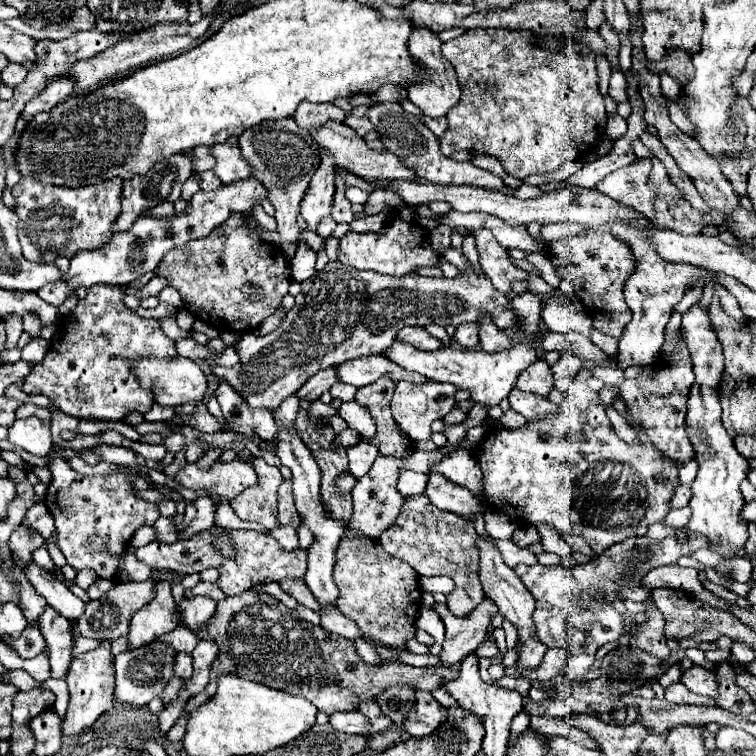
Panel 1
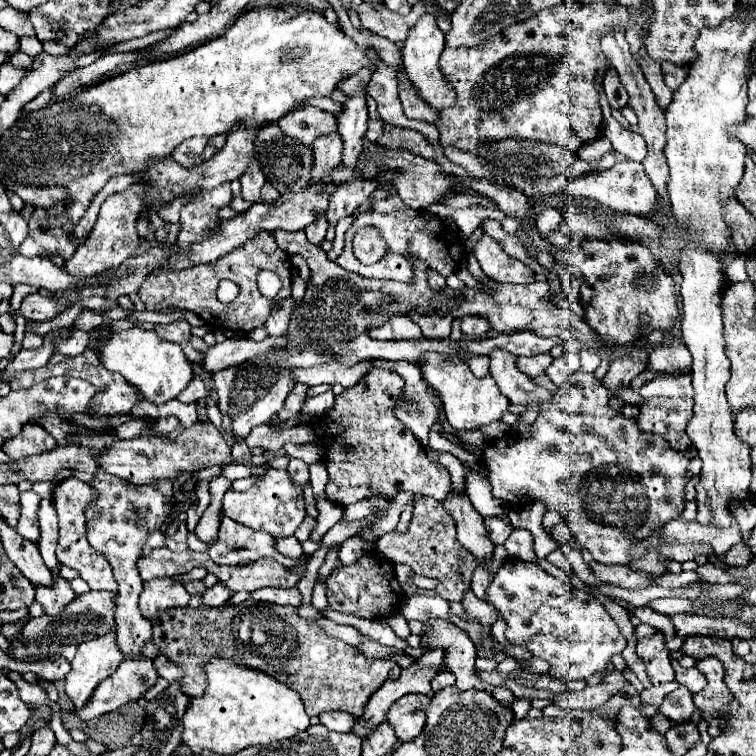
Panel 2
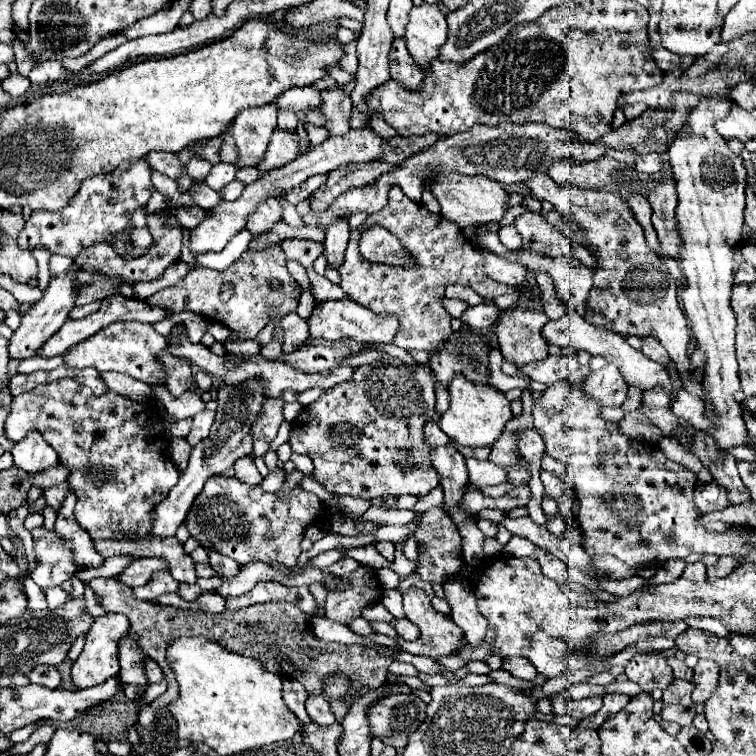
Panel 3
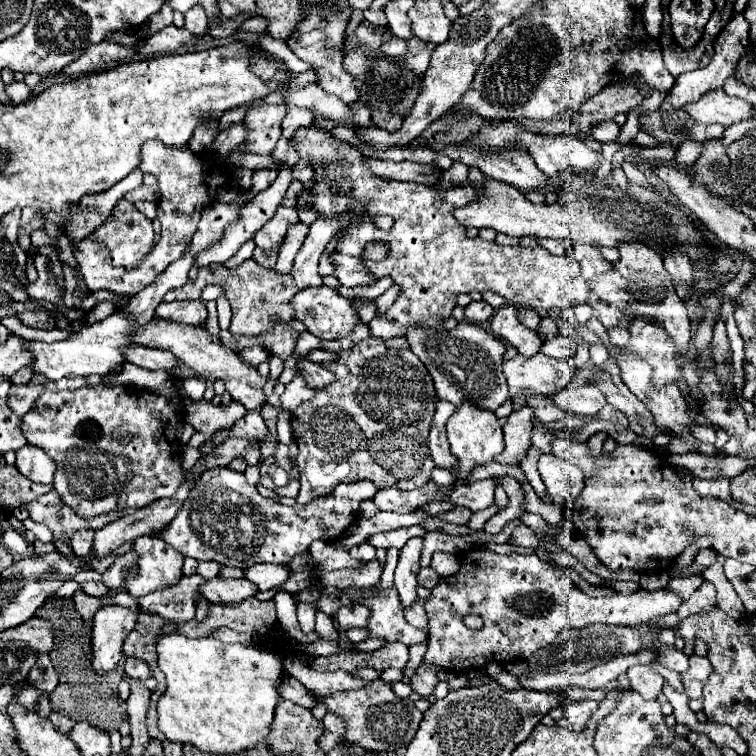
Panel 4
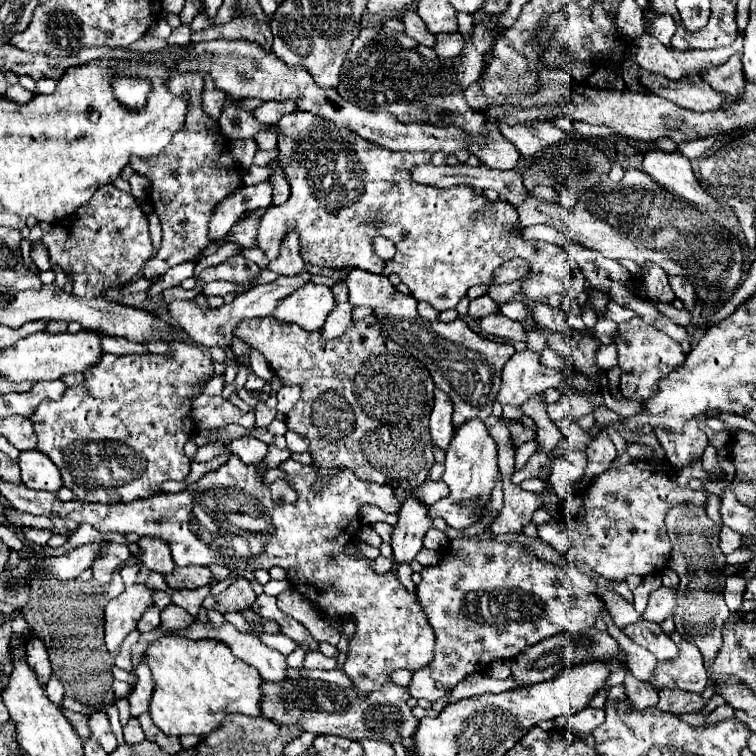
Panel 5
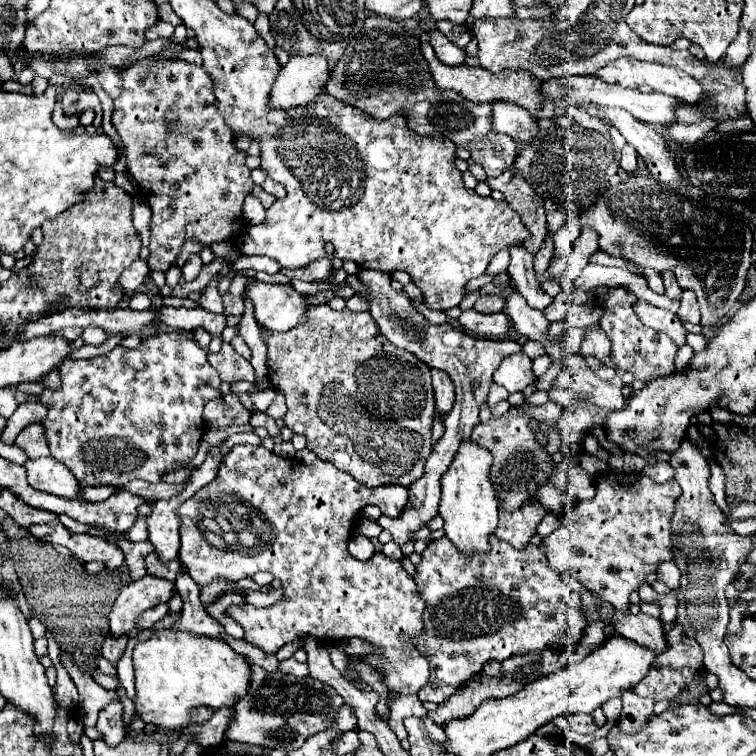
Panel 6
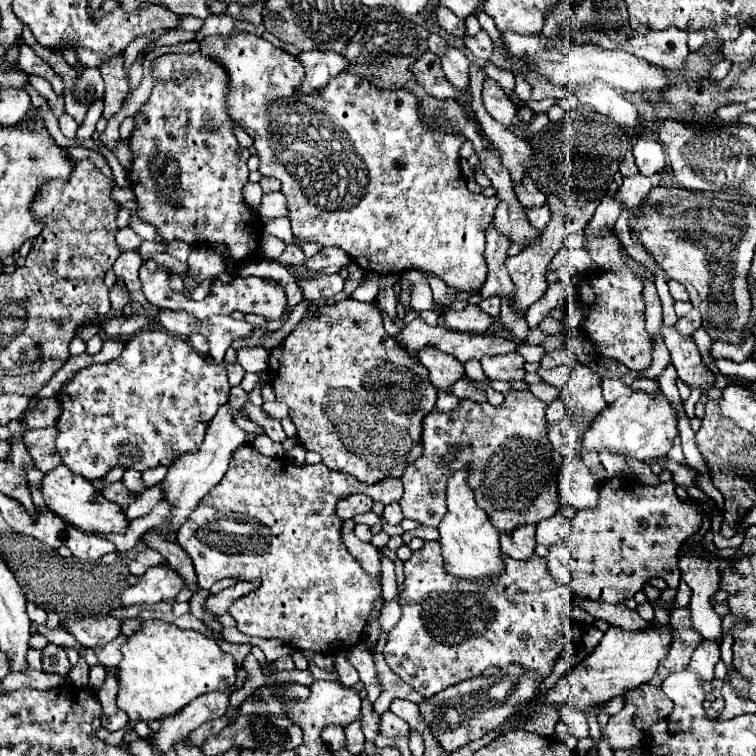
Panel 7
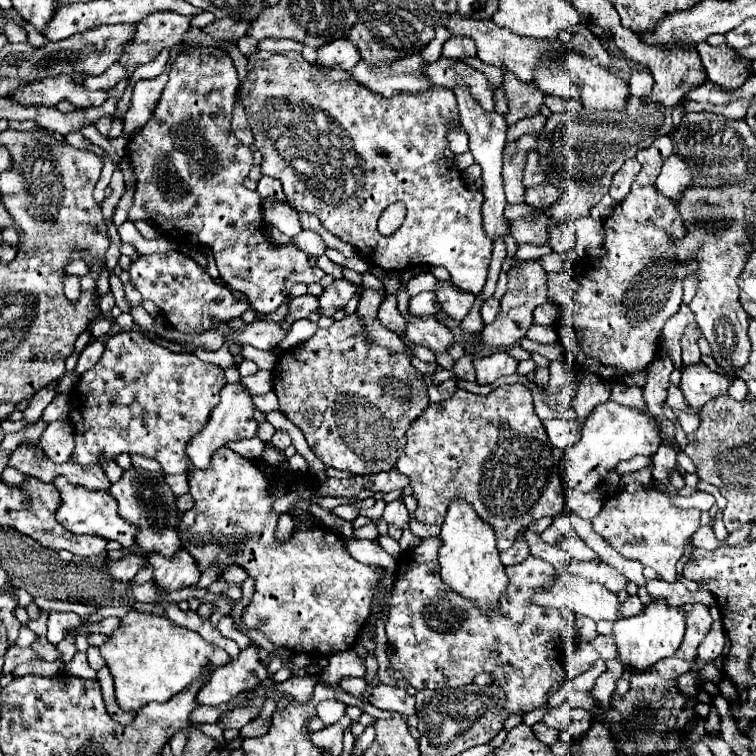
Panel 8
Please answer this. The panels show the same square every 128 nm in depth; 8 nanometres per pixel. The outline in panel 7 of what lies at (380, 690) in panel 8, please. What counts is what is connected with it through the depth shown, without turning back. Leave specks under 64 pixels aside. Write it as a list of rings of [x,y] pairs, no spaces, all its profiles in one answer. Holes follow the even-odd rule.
[[[392,700],[390,710],[398,718],[402,718],[410,726],[410,730],[414,730],[414,732],[418,732],[418,726],[426,726],[426,722],[424,722],[424,718],[422,718],[422,714],[418,710],[418,704],[414,704],[414,702],[408,702],[408,700]]]

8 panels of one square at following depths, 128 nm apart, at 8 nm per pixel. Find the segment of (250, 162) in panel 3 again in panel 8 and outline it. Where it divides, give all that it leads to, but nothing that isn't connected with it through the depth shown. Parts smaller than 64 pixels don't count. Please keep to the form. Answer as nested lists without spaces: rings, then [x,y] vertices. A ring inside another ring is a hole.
[[[334,40],[332,44],[326,44],[318,50],[316,66],[318,68],[340,68],[340,70],[352,70],[360,60],[360,54],[356,52],[356,46],[352,42]]]

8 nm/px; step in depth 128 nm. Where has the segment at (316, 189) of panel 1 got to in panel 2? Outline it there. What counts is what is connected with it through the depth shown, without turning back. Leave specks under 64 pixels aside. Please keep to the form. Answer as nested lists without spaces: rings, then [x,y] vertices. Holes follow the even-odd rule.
[[[332,132],[328,136],[320,136],[312,142],[314,150],[314,168],[312,168],[312,184],[314,186],[326,186],[330,172],[340,164],[342,156],[342,140],[338,132]]]

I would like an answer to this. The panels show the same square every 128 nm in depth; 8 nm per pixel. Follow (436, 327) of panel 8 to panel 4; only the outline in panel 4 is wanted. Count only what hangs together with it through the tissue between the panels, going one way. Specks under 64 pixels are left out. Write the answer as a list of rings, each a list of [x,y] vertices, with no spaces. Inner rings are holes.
[[[438,400],[436,404],[436,414],[432,420],[432,428],[430,428],[430,436],[428,436],[428,448],[432,454],[432,460],[438,468],[444,468],[448,472],[452,472],[452,468],[456,468],[456,456],[450,452],[448,448],[448,440],[446,440],[446,420],[448,416],[452,416],[452,412],[456,410],[454,404],[442,402]]]

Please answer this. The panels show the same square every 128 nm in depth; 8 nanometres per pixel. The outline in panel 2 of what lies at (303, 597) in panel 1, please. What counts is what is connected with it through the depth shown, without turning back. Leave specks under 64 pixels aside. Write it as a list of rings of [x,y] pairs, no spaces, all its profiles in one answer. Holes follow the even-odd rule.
[[[260,588],[252,592],[250,600],[268,600],[274,604],[290,604],[290,606],[300,606],[302,594],[298,588]]]

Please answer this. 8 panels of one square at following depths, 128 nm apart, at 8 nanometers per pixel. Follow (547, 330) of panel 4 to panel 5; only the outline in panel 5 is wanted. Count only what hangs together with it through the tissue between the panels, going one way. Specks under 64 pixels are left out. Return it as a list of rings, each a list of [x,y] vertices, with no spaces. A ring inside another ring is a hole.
[[[530,328],[528,330],[528,350],[532,350],[532,352],[540,352],[544,346],[546,346],[546,342],[548,342],[548,338],[546,338],[546,334],[544,332],[540,332],[540,330],[536,330],[536,328]]]

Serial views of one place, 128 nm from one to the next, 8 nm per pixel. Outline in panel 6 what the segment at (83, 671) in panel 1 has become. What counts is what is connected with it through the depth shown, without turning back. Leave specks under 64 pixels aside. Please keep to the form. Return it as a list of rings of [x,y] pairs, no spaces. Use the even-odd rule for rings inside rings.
[[[144,576],[120,590],[112,610],[110,610],[110,634],[114,638],[128,634],[140,614],[154,608],[156,604],[164,604],[172,598],[174,584],[168,584],[164,578]]]

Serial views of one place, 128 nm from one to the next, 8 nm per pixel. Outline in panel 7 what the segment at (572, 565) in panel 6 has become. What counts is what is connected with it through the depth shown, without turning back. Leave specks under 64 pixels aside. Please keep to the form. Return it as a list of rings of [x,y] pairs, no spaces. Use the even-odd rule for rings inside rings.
[[[618,478],[608,480],[600,488],[600,500],[590,510],[580,510],[572,520],[572,536],[570,540],[560,540],[558,544],[548,548],[548,570],[550,574],[568,586],[574,594],[598,602],[624,604],[624,600],[632,598],[650,578],[664,578],[670,588],[678,588],[680,570],[678,570],[678,550],[682,542],[698,532],[702,524],[702,514],[696,506],[684,504],[676,492],[672,482],[662,482],[656,486],[646,486],[636,480]]]

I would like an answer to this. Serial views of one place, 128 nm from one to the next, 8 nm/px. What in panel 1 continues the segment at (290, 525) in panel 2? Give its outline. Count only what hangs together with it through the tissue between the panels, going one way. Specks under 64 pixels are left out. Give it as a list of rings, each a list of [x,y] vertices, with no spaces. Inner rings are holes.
[[[254,458],[254,470],[260,476],[260,484],[256,484],[256,488],[248,488],[248,492],[242,492],[230,502],[230,506],[242,520],[276,528],[276,488],[280,486],[282,474],[276,466],[266,464],[262,458]]]

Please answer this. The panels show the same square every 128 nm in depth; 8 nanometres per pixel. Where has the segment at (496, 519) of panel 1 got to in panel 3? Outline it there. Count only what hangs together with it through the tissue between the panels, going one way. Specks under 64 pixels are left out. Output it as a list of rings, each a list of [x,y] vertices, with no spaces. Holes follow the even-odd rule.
[[[478,518],[478,528],[484,532],[486,538],[496,538],[496,534],[498,534],[498,524],[492,520],[486,520],[486,518]]]

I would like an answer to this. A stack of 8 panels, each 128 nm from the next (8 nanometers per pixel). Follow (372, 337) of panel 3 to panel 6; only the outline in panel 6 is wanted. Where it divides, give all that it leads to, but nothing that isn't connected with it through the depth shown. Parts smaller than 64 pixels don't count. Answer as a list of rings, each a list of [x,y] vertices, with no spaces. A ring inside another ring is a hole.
[[[256,280],[248,288],[248,296],[254,302],[254,316],[258,324],[268,330],[284,332],[308,320],[306,296],[290,284],[264,284]]]

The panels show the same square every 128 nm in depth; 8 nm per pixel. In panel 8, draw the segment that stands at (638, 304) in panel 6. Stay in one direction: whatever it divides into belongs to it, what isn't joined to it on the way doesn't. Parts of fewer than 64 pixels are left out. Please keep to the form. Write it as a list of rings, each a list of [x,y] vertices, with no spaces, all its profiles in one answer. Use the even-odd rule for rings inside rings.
[[[704,362],[688,364],[680,368],[682,382],[680,390],[684,392],[684,398],[690,402],[690,406],[704,406],[712,396],[726,394],[730,380],[722,374],[712,372]]]

